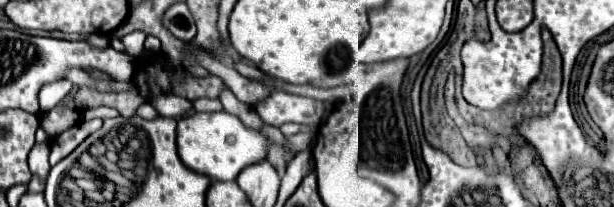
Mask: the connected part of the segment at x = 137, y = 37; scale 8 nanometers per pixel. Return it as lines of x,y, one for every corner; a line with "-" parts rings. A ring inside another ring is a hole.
133,32
133,34
127,34
127,36
121,38
121,42
125,46
125,52
131,54
131,56
139,56
141,54
143,40
145,40
145,34
143,32

